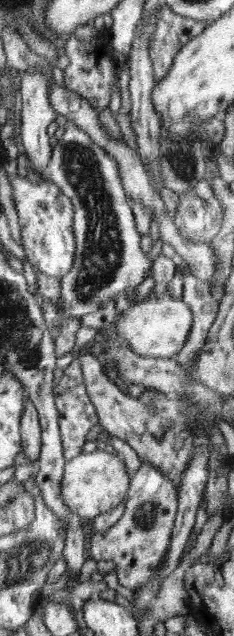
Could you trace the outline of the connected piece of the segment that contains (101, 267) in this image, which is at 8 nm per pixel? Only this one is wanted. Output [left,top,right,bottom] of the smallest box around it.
[44,121,152,318]

